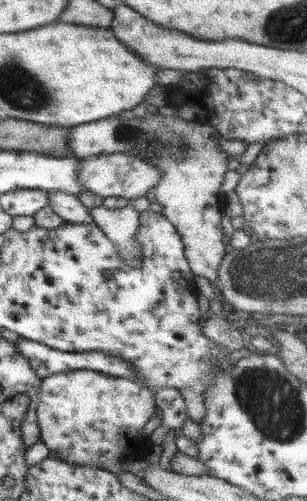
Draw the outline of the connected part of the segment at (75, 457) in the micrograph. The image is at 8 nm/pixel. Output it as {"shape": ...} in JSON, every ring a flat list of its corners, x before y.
{"shape":[[79,369,74,371,67,371,67,372,60,372,60,373,53,373,52,375,46,376,45,378,41,379,40,387,38,390,38,401,35,407,35,416,36,416,36,423,39,429,39,441,42,442,49,451,54,451,54,453,58,453,59,458,64,463,75,465,75,466,90,466,90,467,97,467,100,469,105,469,109,471,111,474,114,474,114,471,118,471,118,466,123,461,122,455,124,455,124,451,128,449,132,449,132,447,140,446,148,446,148,450,151,448,150,445,146,443,146,439,138,436,138,430,140,431,144,424,150,419,150,415,154,413,155,408,155,401,153,398,153,393,144,386,141,386,138,382,130,381,128,378,121,378,121,377,114,377,109,375,104,375,98,373,97,371,90,371,87,369]]}

